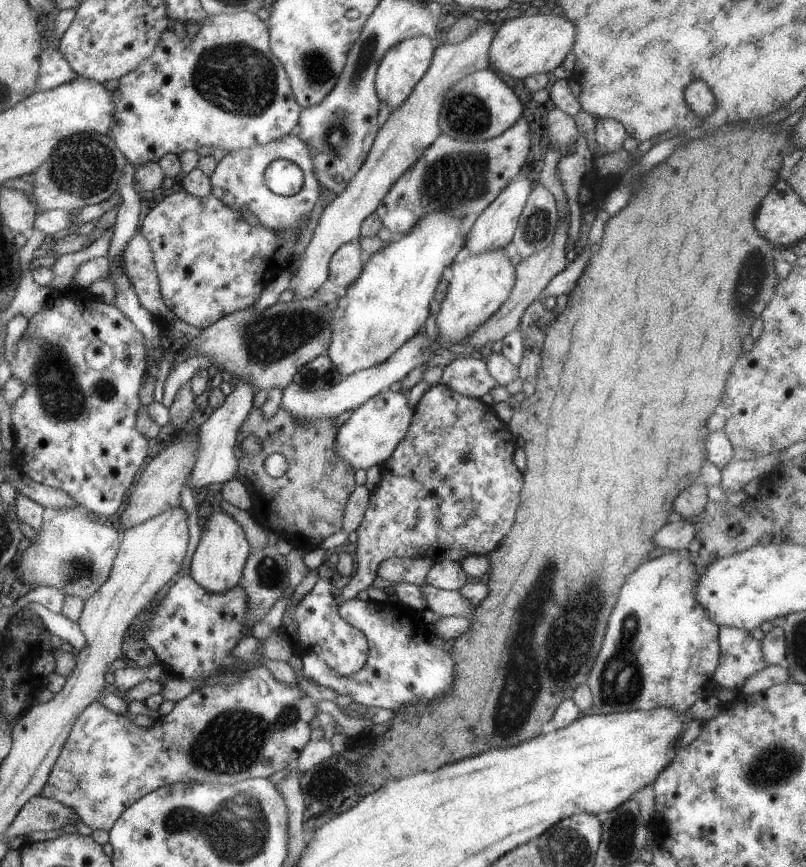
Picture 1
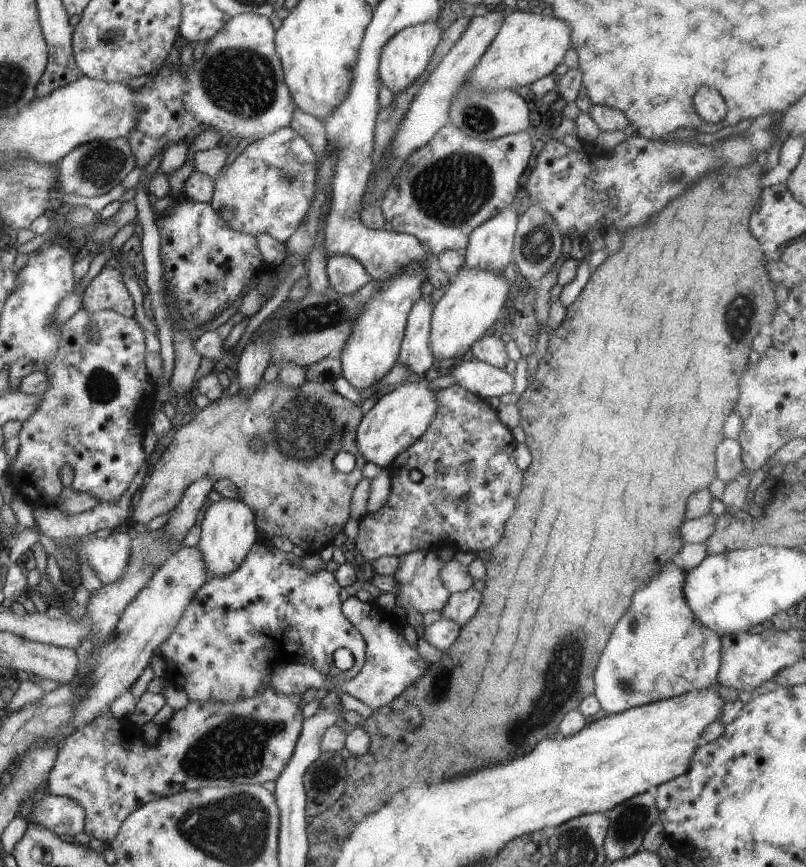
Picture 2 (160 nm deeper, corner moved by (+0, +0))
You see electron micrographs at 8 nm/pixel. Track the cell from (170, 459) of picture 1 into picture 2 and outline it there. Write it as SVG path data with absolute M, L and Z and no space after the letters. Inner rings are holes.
M278 378L269 382L261 380L261 382L248 395L242 395L241 393L237 393L234 389L231 389L230 391L222 394L217 400L210 401L206 407L199 409L199 412L194 414L193 418L191 418L189 422L175 431L173 437L171 438L171 442L169 442L169 444L166 446L162 456L149 471L149 476L147 476L145 487L143 490L141 490L141 494L139 494L140 500L130 516L136 522L146 524L149 522L149 520L151 520L151 518L155 518L155 516L159 516L159 514L168 513L179 502L179 499L187 486L189 486L192 482L195 482L198 478L208 477L213 483L219 479L229 479L238 488L239 500L246 503L246 505L253 511L255 517L254 523L257 532L259 532L261 536L265 536L265 538L271 538L271 536L277 535L289 536L289 540L294 544L295 547L303 548L306 550L306 552L311 554L319 553L324 546L326 546L328 543L331 544L335 534L342 532L343 525L348 519L350 498L353 489L358 483L358 480L363 478L361 475L361 469L366 463L366 460L365 457L356 450L356 440L354 437L356 426L360 423L361 419L361 411L359 410L359 407L355 405L355 403L352 403L343 396L338 395L336 392L334 392L332 387L329 387L321 381L304 380L296 387L288 387ZM254 437L263 442L261 452L253 452L249 448L248 442ZM340 450L350 452L351 454L355 455L356 462L353 469L348 473L337 471L331 463L333 457Z

